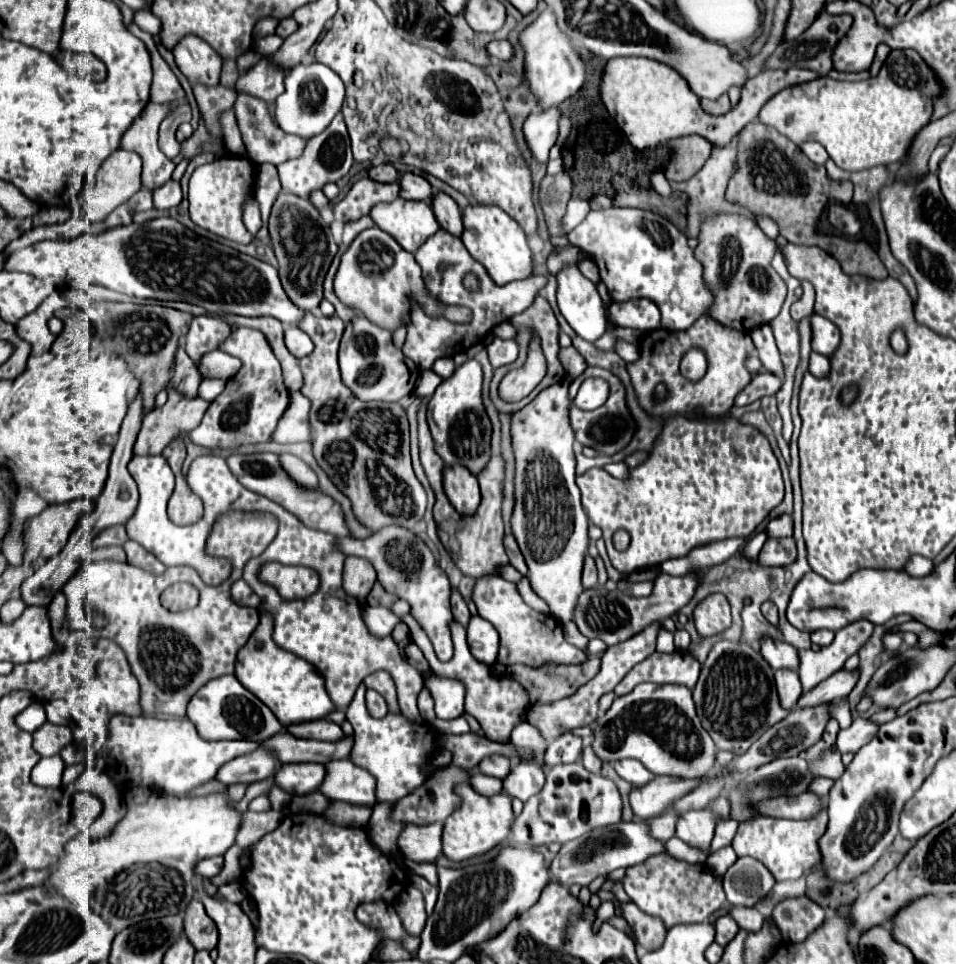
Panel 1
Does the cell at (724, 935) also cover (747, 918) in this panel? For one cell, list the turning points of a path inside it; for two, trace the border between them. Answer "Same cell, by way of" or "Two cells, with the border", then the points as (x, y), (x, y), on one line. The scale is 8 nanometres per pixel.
Two cells, with the border (730, 914), (734, 916), (735, 921), (737, 921), (737, 923), (740, 925), (741, 932)

